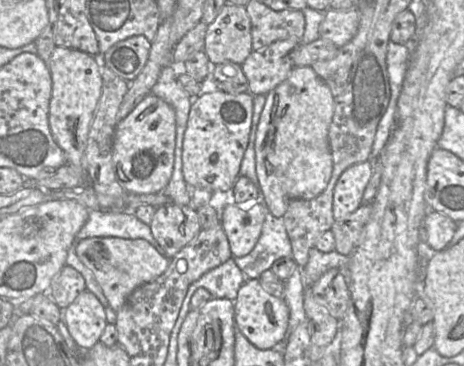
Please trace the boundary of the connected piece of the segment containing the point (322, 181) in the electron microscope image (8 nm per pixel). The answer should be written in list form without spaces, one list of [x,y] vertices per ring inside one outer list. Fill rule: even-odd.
[[[311,66],[293,67],[288,77],[266,94],[255,139],[256,174],[271,214],[282,218],[291,200],[309,200],[327,187],[333,171],[328,131],[334,113],[329,87]]]

